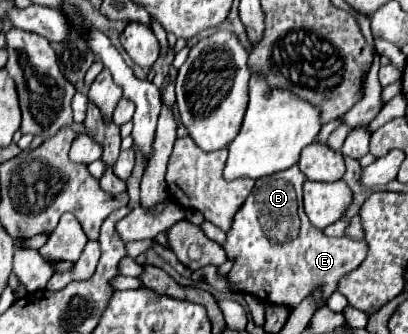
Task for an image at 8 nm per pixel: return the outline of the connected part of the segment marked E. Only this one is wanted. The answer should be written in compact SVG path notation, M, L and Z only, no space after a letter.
M253 194L239 208L233 218L233 224L227 232L225 242L221 244L227 258L233 262L231 272L227 274L229 290L239 294L251 294L267 304L285 306L287 310L297 308L307 296L321 288L321 306L327 304L329 296L337 290L339 280L359 268L359 264L367 256L367 242L353 238L329 237L323 230L315 228L309 221L303 208L303 198L298 214L301 220L301 232L295 240L285 244L271 244L257 220Z

